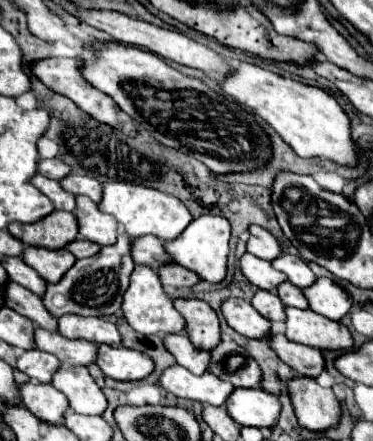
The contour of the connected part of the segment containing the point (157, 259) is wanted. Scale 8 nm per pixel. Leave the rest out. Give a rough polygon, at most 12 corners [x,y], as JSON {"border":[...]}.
{"border":[[153,235],[131,239],[135,265],[155,271],[173,261]]}

